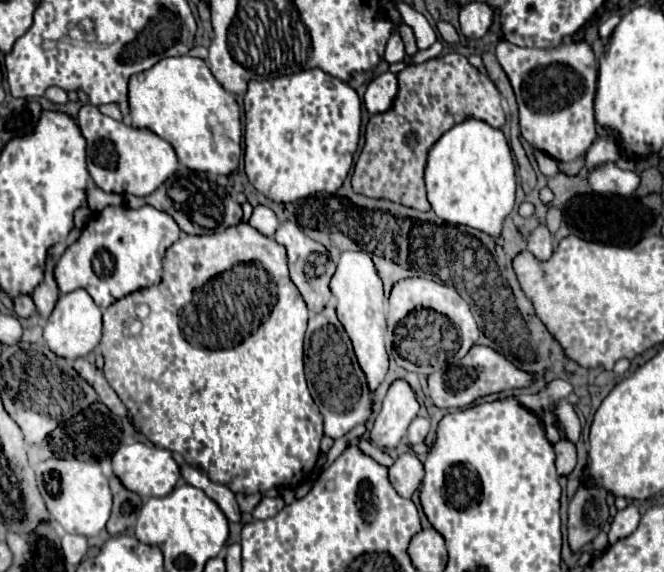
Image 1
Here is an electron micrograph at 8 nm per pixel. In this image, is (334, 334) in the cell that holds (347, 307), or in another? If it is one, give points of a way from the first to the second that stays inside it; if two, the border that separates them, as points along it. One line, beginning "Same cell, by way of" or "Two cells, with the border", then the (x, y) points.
Two cells, with the border (334, 301), (336, 302), (335, 307), (338, 320), (344, 326), (352, 341), (358, 364), (366, 377), (370, 392), (373, 393)

